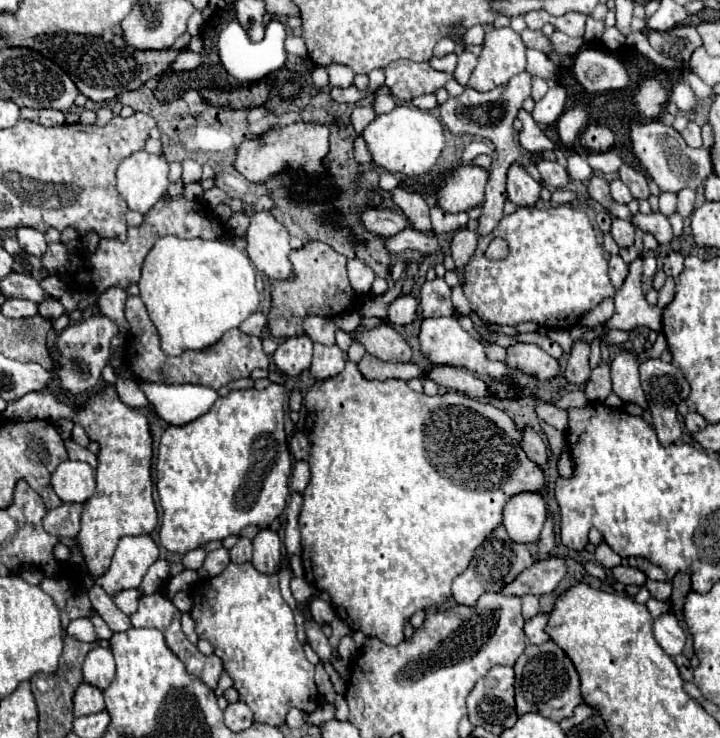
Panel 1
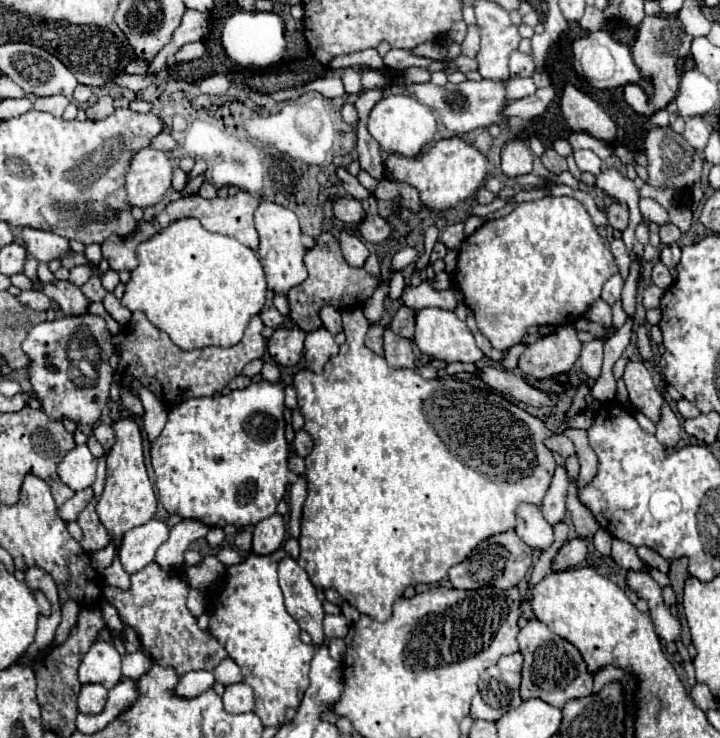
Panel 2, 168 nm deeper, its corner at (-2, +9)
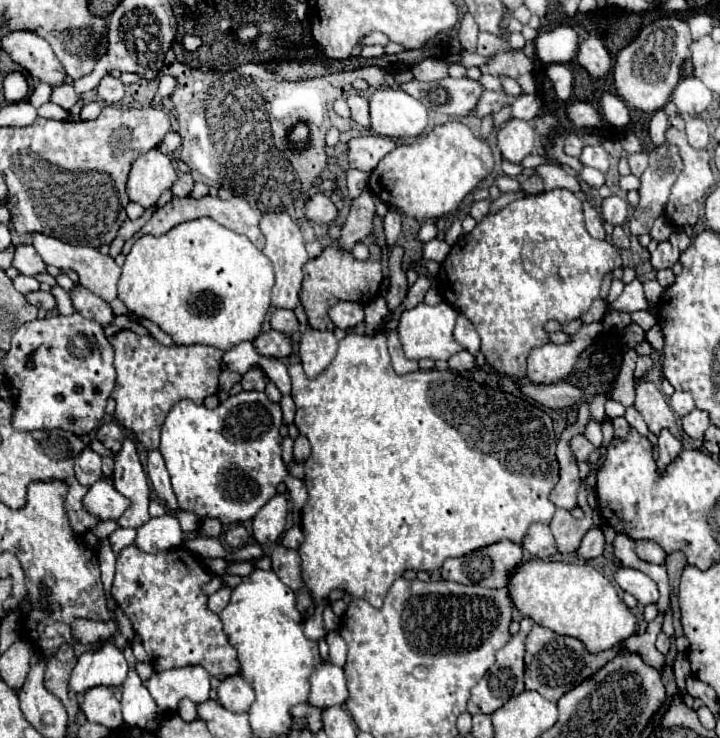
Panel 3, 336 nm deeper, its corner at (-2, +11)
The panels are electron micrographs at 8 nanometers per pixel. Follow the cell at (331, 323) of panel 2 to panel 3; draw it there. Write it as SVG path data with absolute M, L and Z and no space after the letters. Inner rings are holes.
M338 302L330 308L330 320L336 328L352 330L364 320L364 310L358 302Z

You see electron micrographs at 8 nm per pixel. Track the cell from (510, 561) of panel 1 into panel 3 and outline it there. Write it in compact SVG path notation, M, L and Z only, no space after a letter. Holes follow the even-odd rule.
M500 540L490 546L484 546L480 550L474 550L462 558L450 558L442 566L442 580L452 580L460 584L482 584L486 588L504 588L508 586L508 580L512 572L522 564L522 546L510 540Z

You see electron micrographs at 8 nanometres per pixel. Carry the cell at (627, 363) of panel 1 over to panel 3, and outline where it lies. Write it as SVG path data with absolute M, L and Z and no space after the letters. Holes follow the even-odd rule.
M638 378L636 380L636 402L634 402L636 410L644 416L644 422L648 424L648 428L658 434L662 428L670 428L678 438L678 424L676 424L676 416L672 412L672 408L666 404L664 394L658 390L658 386L650 380Z

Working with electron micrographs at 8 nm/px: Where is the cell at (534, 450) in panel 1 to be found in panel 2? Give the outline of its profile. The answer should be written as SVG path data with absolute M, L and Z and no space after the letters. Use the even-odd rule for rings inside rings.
M554 434L554 436L550 436L550 438L546 440L546 446L550 446L552 452L556 452L556 454L560 454L560 456L564 456L564 458L576 454L572 440L566 438L564 434Z

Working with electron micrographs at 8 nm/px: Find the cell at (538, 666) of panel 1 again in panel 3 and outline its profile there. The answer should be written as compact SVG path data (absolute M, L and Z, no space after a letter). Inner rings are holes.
M534 624L530 634L526 636L526 658L524 658L526 690L536 690L546 700L558 702L566 692L570 692L572 688L582 684L584 680L592 678L606 662L610 662L616 656L616 650L618 650L618 646L612 650L600 652L600 654L590 654L580 640L576 640L572 636L560 636L544 626Z

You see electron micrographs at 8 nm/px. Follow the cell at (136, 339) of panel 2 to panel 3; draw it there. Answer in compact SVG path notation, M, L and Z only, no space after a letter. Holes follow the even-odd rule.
M120 330L110 338L114 348L114 368L116 368L116 388L112 398L116 400L116 418L128 430L132 430L138 440L148 448L158 448L160 426L170 412L170 408L190 398L202 404L208 394L218 392L218 376L222 372L224 352L212 346L164 346L152 334L138 336L132 330Z

